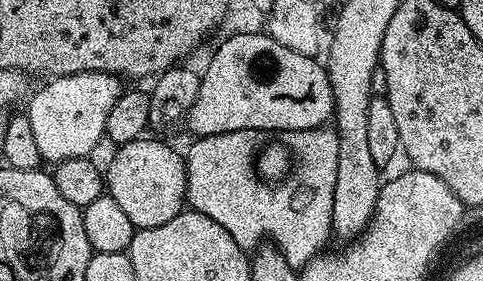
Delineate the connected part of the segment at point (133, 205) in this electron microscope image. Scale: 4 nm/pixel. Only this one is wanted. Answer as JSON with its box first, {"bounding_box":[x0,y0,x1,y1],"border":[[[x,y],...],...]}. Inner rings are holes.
{"bounding_box":[103,137,186,228],"border":[[[142,137],[120,144],[113,160],[103,171],[107,193],[119,204],[119,209],[131,217],[134,228],[154,227],[171,221],[186,206],[185,160],[182,152],[172,151],[157,139]]]}

